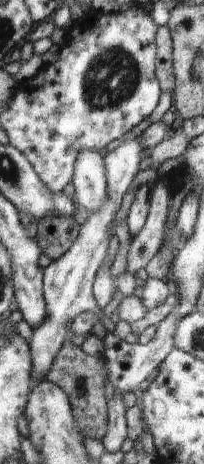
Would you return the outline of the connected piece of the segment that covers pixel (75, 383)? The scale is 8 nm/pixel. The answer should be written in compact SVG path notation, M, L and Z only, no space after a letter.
M66 344L60 346L53 366L50 366L45 378L56 386L61 387L73 405L73 416L76 419L77 427L84 438L102 440L106 438L108 428L108 399L105 395L106 371L105 363L102 362L101 356L92 356L84 353L78 346Z

